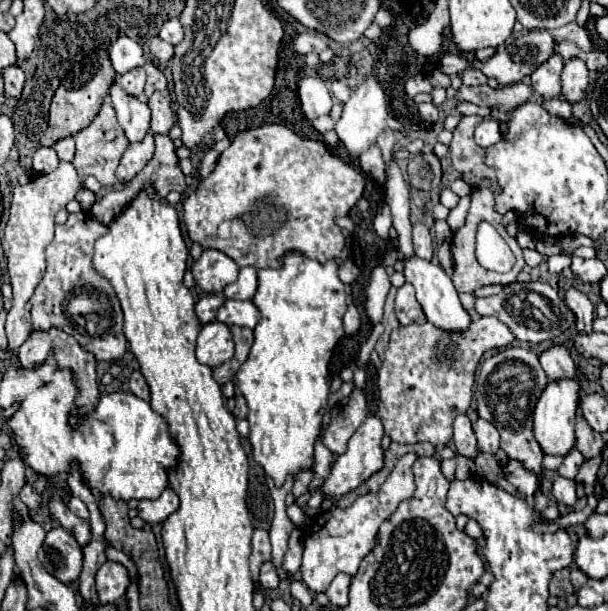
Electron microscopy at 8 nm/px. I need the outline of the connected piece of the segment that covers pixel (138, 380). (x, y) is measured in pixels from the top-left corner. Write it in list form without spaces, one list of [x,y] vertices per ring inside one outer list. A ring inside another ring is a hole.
[[[134,371],[134,373],[132,373],[132,377],[130,377],[130,391],[132,391],[136,397],[140,397],[140,399],[150,401],[150,387],[148,387],[148,383],[146,383],[146,379],[142,377],[140,371]]]

